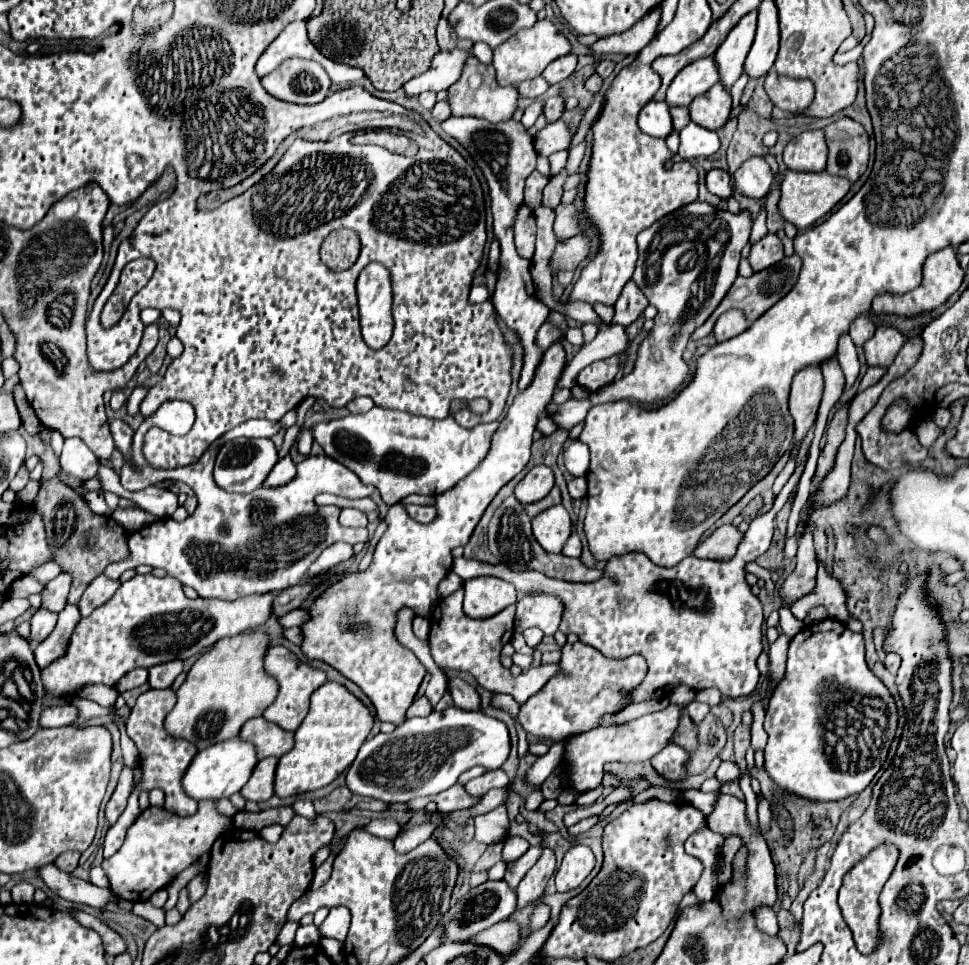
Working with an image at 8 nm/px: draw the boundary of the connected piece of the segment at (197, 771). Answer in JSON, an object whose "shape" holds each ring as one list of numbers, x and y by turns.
{"shape":[[242,738,216,742,196,754,188,772,184,774,182,784,184,784,184,790,188,792,188,796,192,796,194,800,230,798,232,794,240,792,240,788,250,780,256,764,258,764,258,756,256,756,256,748,252,742,246,742]]}

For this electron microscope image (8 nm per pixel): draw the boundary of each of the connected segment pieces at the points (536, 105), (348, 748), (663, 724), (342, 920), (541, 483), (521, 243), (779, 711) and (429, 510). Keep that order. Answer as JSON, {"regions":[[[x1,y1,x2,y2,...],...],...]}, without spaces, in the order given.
{"regions":[[[534,100,526,110,524,110,524,116,522,116,522,124,526,128,532,128,536,118,542,114,542,108,544,108,544,100]],[[326,682,312,694,310,712,296,730,296,744,286,752,276,770,276,796,296,796,328,786,336,780,356,758,362,742,370,734,374,718,370,710,342,684]],[[670,704,668,708,646,714,642,718,636,718,624,726,616,728,594,728,590,732,584,732,580,736,574,736,572,740,566,742,564,746,564,756,562,756,562,766,568,772,566,786,572,788,574,792,588,792,600,786,602,782,602,766,604,760,614,760,614,762,640,762,640,760,650,760,654,754,658,754,664,746,670,744,672,734,678,726,678,720,682,716,684,708,678,704]],[[332,908,330,914,328,914,328,918,318,928,318,932,324,938,334,938,334,940,344,942,346,934,348,934,348,926,350,926,348,910,346,908]],[[534,466,516,486,514,496,522,502,522,504,530,504,530,502,538,502,540,498,544,498,554,486,554,474,548,466]],[[528,206,520,208,520,216,518,216,516,228,514,228,514,238,516,238,518,254,526,260,532,260,534,240,536,240,536,218,532,216,532,210]],[[830,618,802,628,792,638,784,678,770,696,764,720,764,730,768,734,764,766,782,790,816,802,842,800,860,794,886,762,896,728,898,712,892,708,888,688,866,666,862,634,850,632,842,622]],[[406,506,406,510,420,524,430,524,436,518,436,506]]]}

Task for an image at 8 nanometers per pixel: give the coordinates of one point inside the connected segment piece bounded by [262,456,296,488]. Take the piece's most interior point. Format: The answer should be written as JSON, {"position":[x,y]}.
{"position":[284,471]}

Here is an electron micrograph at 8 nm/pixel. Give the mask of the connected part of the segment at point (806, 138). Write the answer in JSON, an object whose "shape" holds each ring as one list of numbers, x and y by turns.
{"shape":[[806,130,784,148,784,162,790,170,822,172,826,168,826,136,824,130]]}

